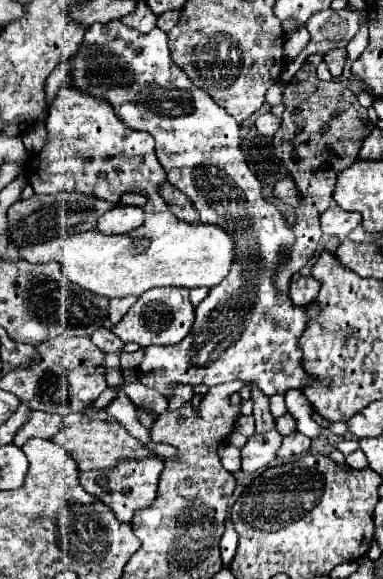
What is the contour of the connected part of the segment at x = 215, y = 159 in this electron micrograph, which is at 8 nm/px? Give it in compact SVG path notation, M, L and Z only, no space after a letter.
M119 19L105 25L95 23L87 29L71 61L71 85L75 89L83 91L85 95L109 101L115 109L115 115L127 127L135 131L147 131L155 137L155 149L159 153L159 163L167 171L167 181L193 201L201 223L219 225L237 235L237 259L233 263L233 271L199 303L195 309L193 331L189 331L189 335L177 345L145 347L143 361L135 369L137 381L149 389L159 391L165 399L171 399L173 389L179 385L213 387L215 383L229 383L233 379L243 379L247 383L255 381L267 397L285 393L287 389L301 389L309 381L301 367L303 355L299 349L299 337L305 329L307 311L305 307L293 307L289 303L289 295L277 293L271 283L271 273L279 261L281 249L289 249L293 243L293 231L289 231L289 223L285 223L279 209L273 203L263 201L261 183L249 171L247 161L239 149L241 137L237 121L229 117L229 113L223 111L205 91L195 87L183 69L173 63L167 47L167 33L159 27L149 33L141 33L123 25Z

